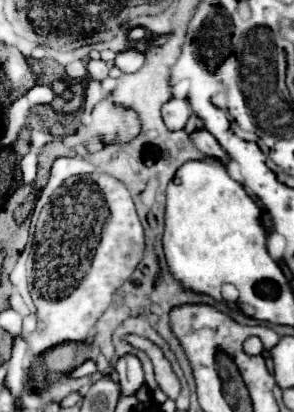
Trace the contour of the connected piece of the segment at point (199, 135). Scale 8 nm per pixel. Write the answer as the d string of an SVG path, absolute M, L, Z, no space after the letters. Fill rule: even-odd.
M199 126L195 132L191 132L191 142L195 144L195 148L203 154L203 156L217 156L221 162L225 162L225 158L227 158L227 154L225 154L225 150L219 146L219 142L203 128L203 126Z

